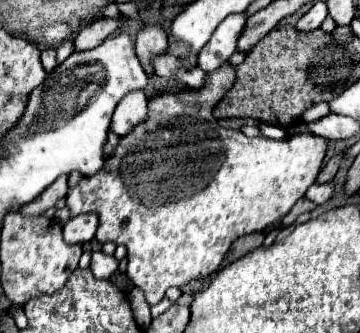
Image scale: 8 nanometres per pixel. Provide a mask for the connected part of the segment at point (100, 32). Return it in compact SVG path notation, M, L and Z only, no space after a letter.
M116 17L116 19L96 19L90 25L86 25L76 37L74 37L74 45L76 51L86 51L86 49L94 49L98 47L106 37L110 37L112 33L116 33L118 29L124 27L124 17Z

